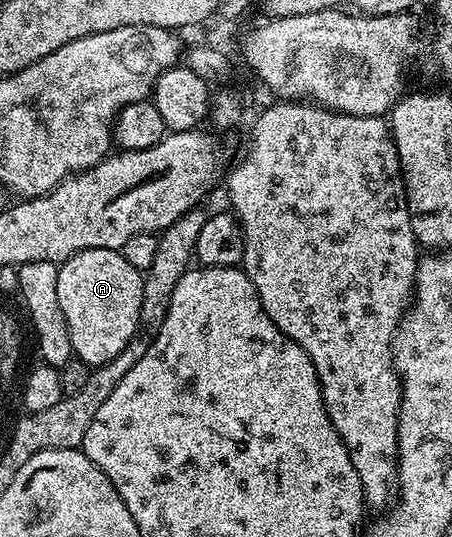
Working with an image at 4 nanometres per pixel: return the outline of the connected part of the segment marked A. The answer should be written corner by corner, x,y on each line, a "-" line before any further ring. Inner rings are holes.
90,248
78,252
59,263
59,267
58,305
62,307
62,316
66,316
66,328
70,328
73,355
84,361
89,368
105,366
110,360
114,360
114,356
124,351
126,344
130,344
130,340
137,337
141,329
144,274
136,270
120,250
106,248

